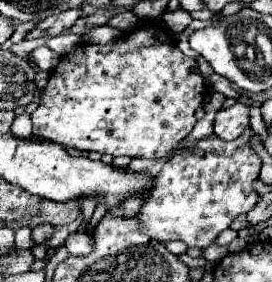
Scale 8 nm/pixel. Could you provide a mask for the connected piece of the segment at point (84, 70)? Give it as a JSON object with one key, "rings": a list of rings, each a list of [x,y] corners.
{"rings":[[[152,23],[142,25],[114,43],[86,43],[64,55],[58,67],[50,73],[48,85],[42,91],[40,107],[32,113],[34,135],[68,149],[86,153],[98,151],[112,157],[126,155],[132,159],[160,159],[174,151],[174,147],[192,131],[196,123],[196,107],[206,101],[208,89],[196,61],[186,57],[176,43],[170,43],[162,27],[156,29],[158,33],[152,33]]]}

